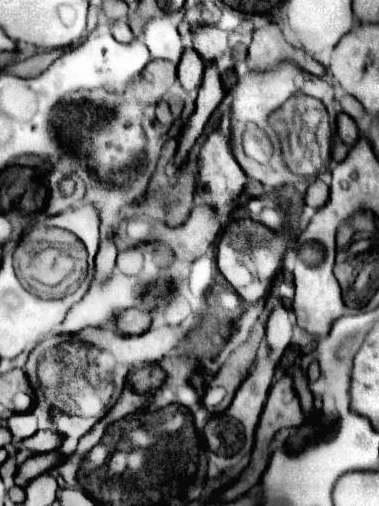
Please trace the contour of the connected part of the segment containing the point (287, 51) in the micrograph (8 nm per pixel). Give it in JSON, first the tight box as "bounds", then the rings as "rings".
{"bounds":[248,24,326,76],"rings":[[[276,24],[258,28],[254,32],[254,40],[248,50],[248,66],[252,70],[268,70],[270,66],[278,64],[280,60],[292,60],[302,70],[306,70],[314,76],[326,74],[326,68],[320,62],[316,62],[312,56],[306,56],[304,50],[288,44],[282,30]]]}

